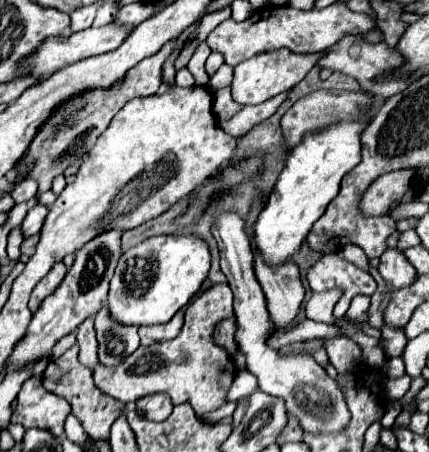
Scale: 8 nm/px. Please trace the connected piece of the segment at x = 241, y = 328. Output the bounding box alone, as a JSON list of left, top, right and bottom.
[212,211,350,433]

